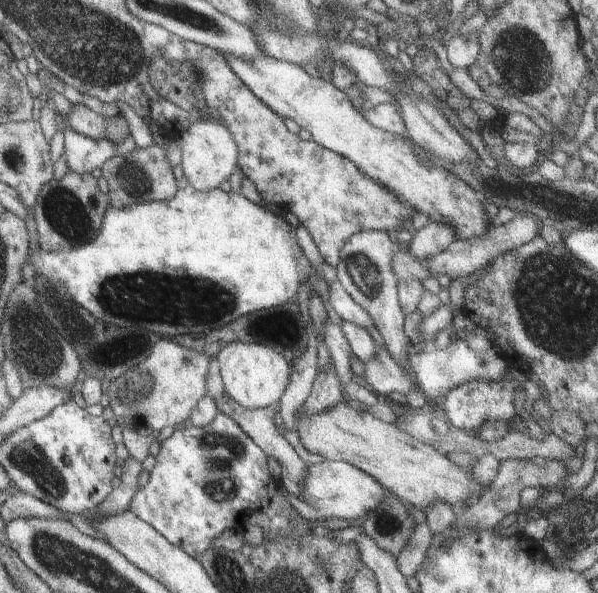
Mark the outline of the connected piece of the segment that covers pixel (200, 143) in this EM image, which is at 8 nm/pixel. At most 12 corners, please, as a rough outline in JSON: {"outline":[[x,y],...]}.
{"outline":[[219,119],[190,123],[175,140],[197,191],[238,172],[238,147]]}

